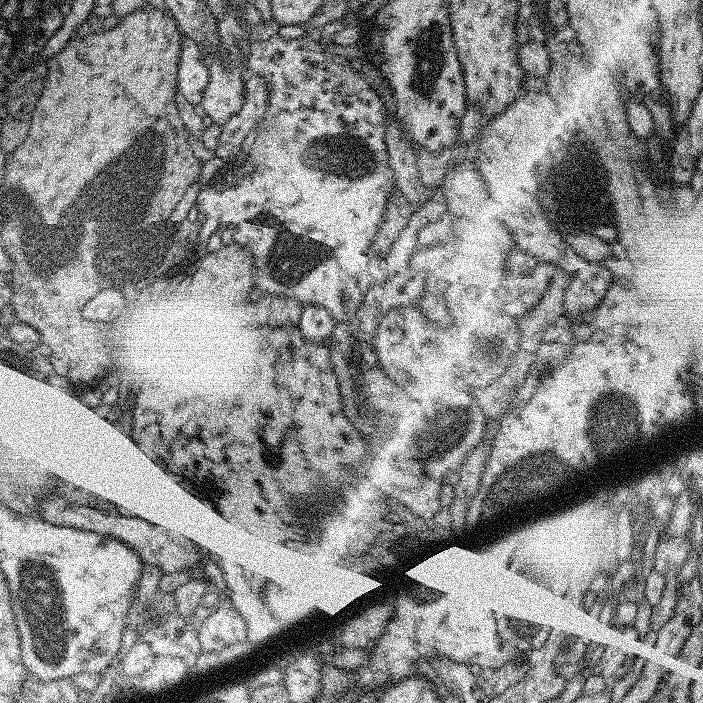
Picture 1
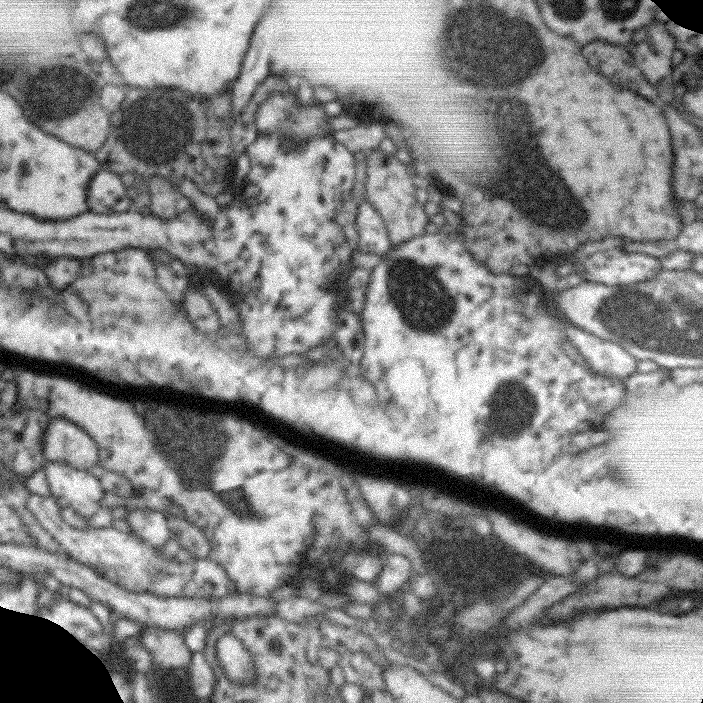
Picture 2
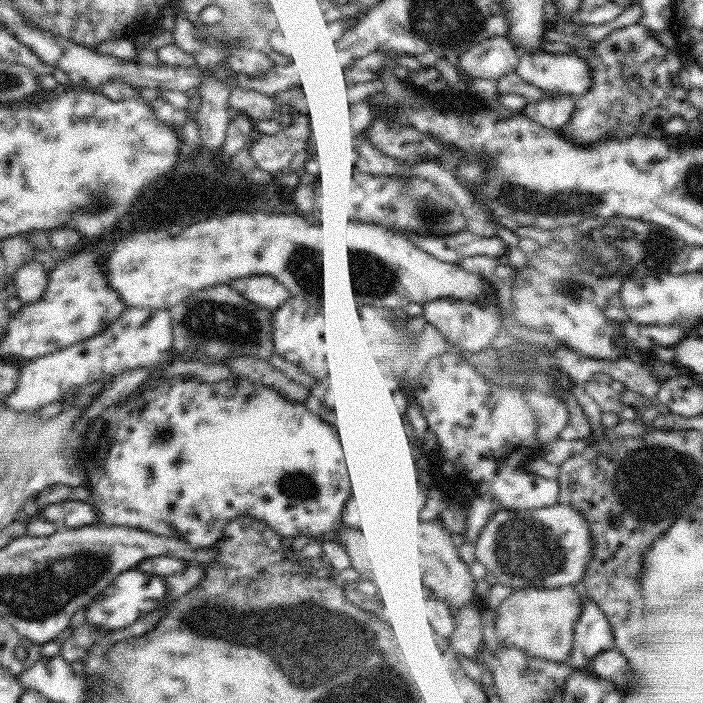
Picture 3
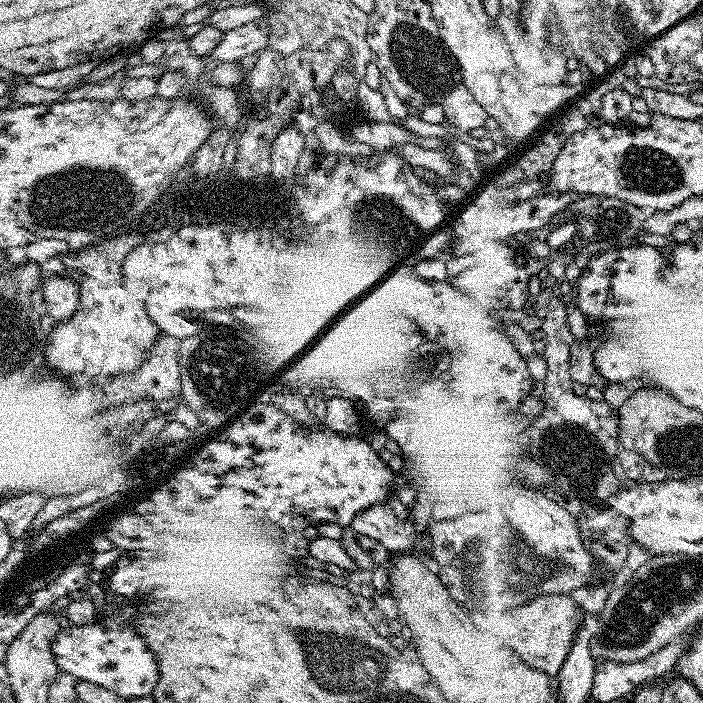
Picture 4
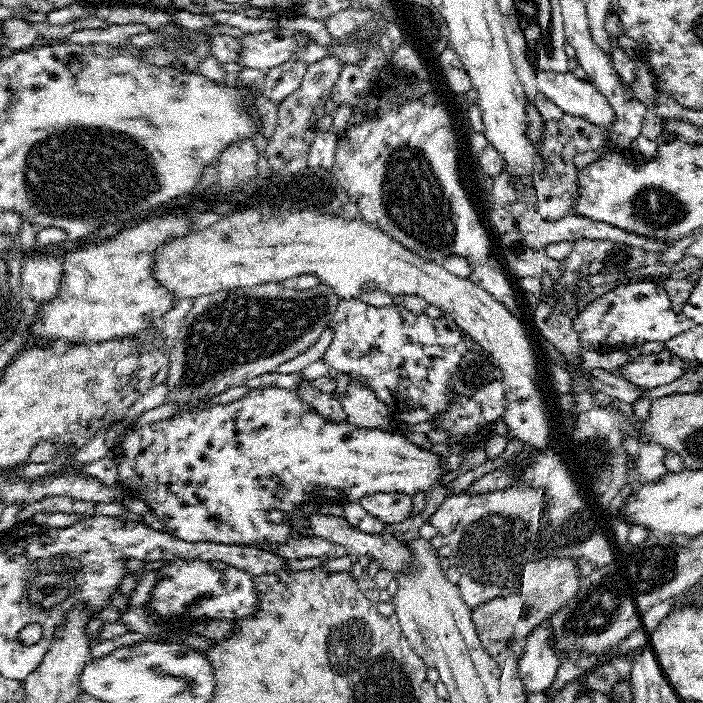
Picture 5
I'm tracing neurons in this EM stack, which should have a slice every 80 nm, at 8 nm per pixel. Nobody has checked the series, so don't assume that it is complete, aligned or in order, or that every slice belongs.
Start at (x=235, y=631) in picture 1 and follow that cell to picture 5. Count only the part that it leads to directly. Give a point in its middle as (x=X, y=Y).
(x=654, y=370)

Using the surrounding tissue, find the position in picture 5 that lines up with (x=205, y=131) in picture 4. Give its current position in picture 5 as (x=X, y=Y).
(x=228, y=128)

